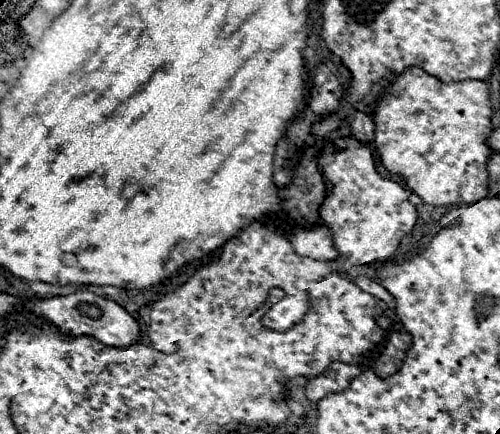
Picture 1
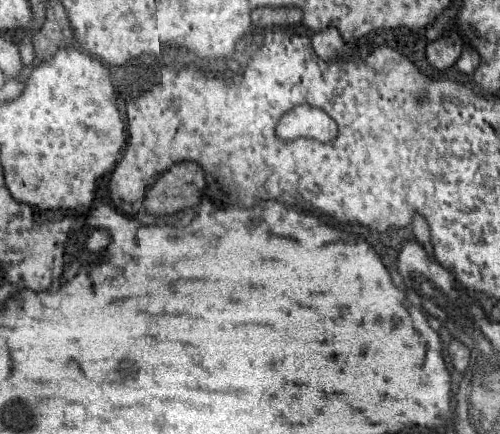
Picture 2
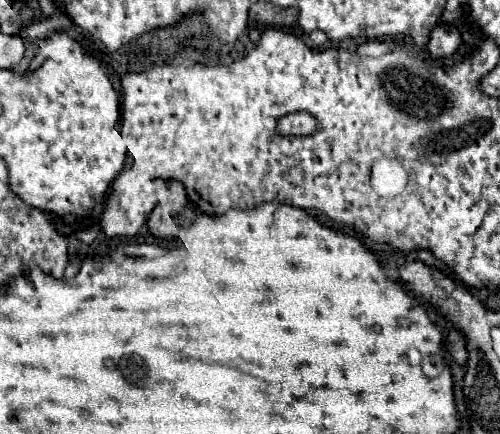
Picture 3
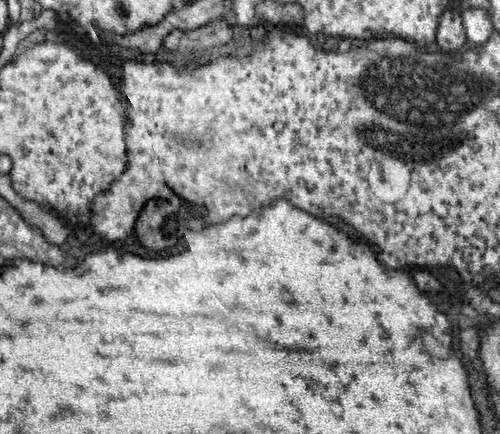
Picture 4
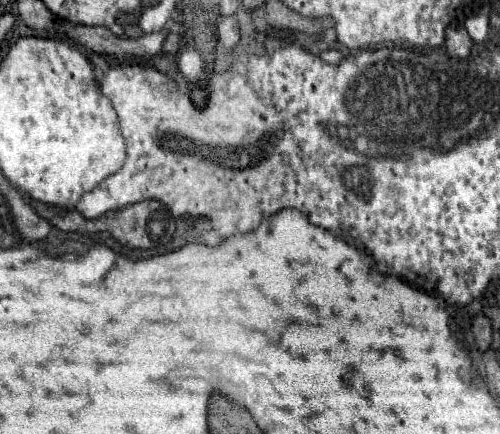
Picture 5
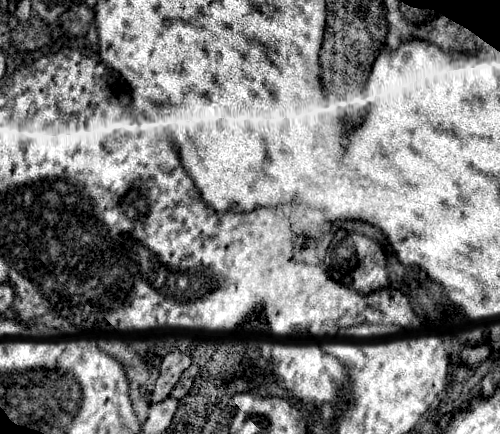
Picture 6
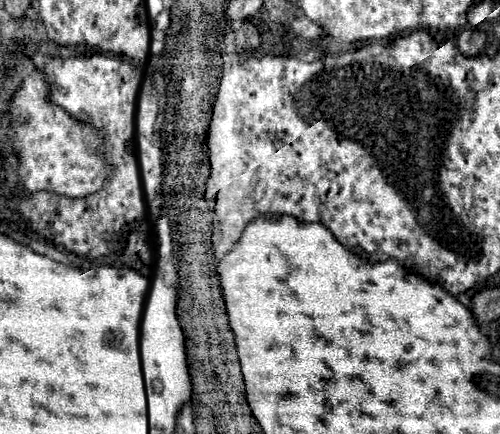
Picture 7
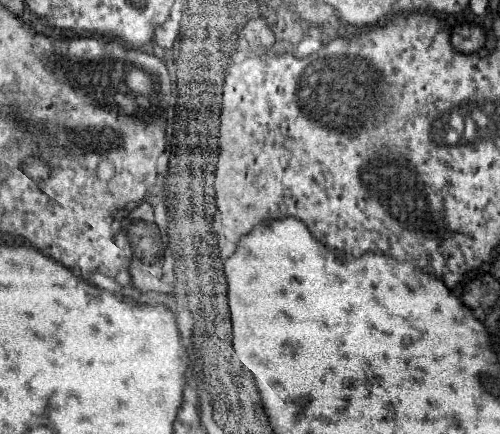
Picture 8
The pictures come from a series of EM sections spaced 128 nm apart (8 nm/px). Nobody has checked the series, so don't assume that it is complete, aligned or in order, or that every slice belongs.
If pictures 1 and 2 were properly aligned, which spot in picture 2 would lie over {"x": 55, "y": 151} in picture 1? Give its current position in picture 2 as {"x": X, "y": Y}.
{"x": 313, "y": 396}

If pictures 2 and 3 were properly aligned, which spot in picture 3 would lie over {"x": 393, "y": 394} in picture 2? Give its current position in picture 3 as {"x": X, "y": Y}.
{"x": 386, "y": 394}

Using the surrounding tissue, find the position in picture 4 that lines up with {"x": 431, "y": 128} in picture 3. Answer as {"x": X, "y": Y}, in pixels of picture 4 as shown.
{"x": 434, "y": 128}

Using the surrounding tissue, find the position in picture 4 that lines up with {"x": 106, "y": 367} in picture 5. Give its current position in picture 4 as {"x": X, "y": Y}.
{"x": 110, "y": 376}

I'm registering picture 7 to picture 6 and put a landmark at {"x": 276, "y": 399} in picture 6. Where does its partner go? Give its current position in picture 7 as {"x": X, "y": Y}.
{"x": 134, "y": 50}

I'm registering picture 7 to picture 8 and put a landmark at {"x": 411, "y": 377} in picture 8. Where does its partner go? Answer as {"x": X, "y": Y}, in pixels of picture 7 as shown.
{"x": 420, "y": 379}

